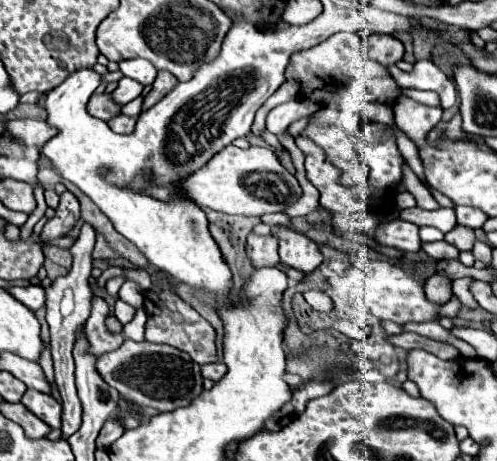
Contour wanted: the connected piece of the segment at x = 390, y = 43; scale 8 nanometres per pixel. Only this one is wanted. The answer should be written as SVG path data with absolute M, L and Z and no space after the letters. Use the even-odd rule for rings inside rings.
M371 33L365 37L365 45L369 47L369 59L381 65L395 65L403 57L403 43L393 35Z

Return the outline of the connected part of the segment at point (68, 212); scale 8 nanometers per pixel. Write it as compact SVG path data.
M63 193L59 207L55 211L55 217L49 219L43 227L43 237L45 239L55 239L55 237L63 237L67 235L79 221L79 201L75 201L75 197L71 193Z

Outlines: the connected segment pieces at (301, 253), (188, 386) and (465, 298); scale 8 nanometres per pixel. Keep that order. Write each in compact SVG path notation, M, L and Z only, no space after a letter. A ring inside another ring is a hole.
M275 227L273 233L279 237L279 255L285 265L303 273L311 273L323 263L325 257L321 255L319 247L305 235L287 227Z
M127 339L119 349L105 353L95 363L97 373L119 391L119 395L135 401L139 407L155 407L159 411L175 411L179 407L191 405L195 397L201 395L201 369L183 351L171 345L157 345L149 341Z
M464 277L453 281L453 293L459 297L459 301L461 301L465 307L471 307L471 309L477 307L475 301L473 301L473 297L471 297L471 291L469 291L469 283L473 281L474 279L471 277Z

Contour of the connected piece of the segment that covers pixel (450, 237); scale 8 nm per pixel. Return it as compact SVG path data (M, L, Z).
M457 225L455 229L451 229L445 235L445 241L455 245L459 251L471 251L473 241L475 241L475 233L473 233L473 229L463 229L463 225Z

